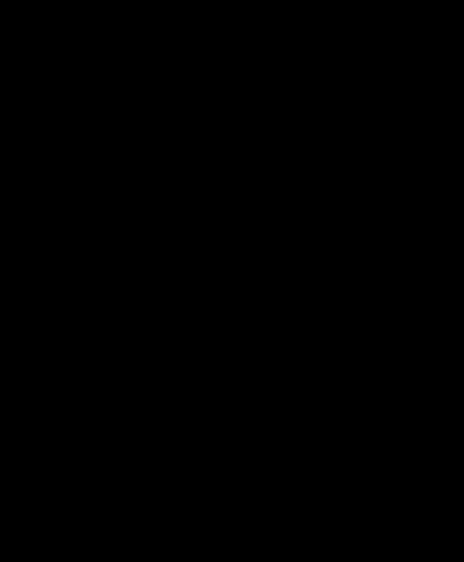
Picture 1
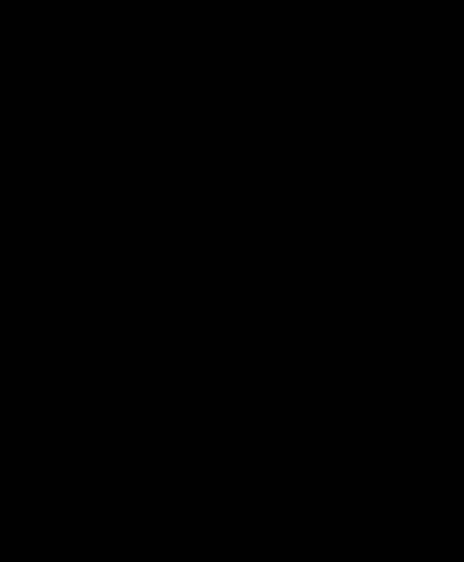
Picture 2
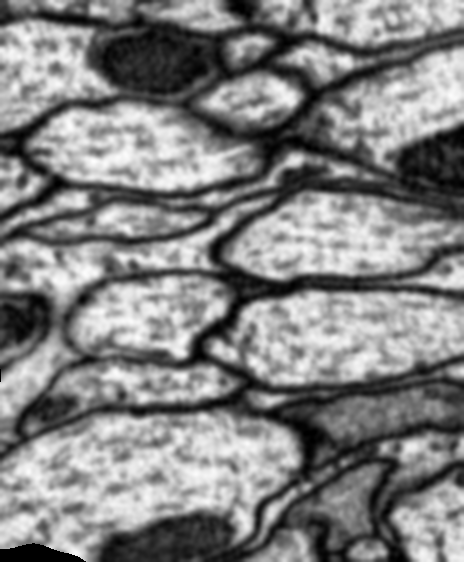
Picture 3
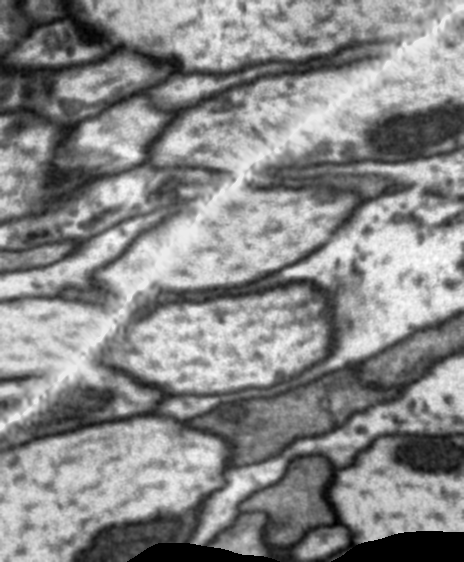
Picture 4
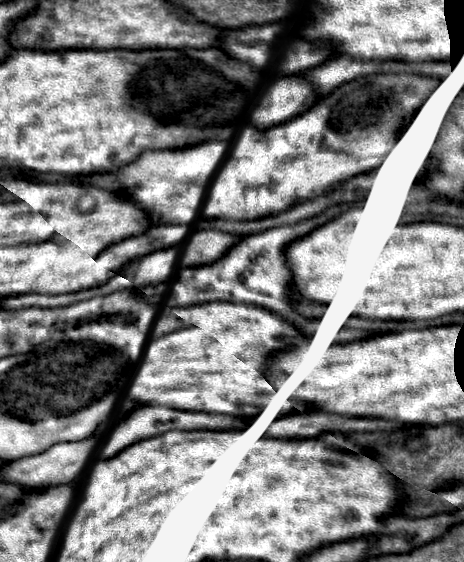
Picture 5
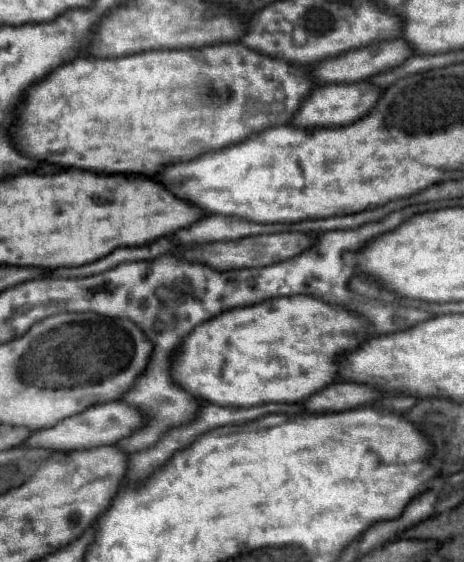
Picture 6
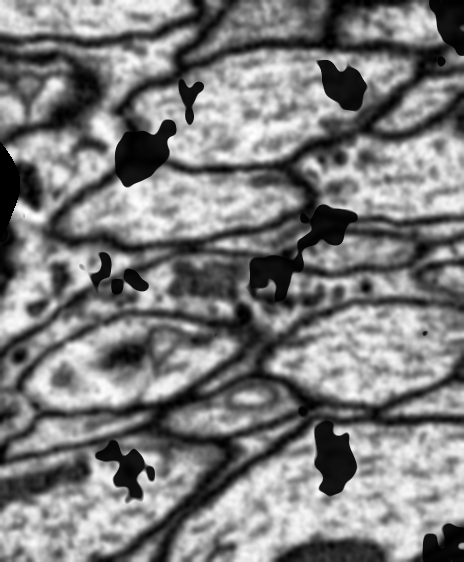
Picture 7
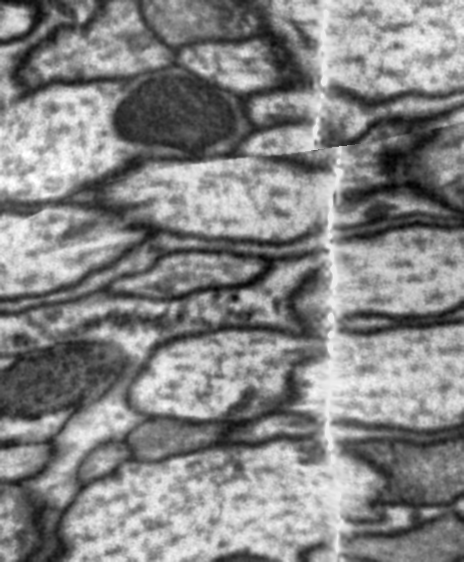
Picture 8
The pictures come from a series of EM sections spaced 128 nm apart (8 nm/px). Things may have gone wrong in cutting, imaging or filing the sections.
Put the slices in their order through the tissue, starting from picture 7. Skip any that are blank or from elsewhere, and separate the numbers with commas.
7, 6, 5, 8, 3, 4

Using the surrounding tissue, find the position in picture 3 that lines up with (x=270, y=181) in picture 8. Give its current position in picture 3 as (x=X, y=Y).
(x=245, y=128)

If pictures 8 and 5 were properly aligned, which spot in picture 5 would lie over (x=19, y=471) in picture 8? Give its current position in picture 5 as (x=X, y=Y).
(x=22, y=481)

